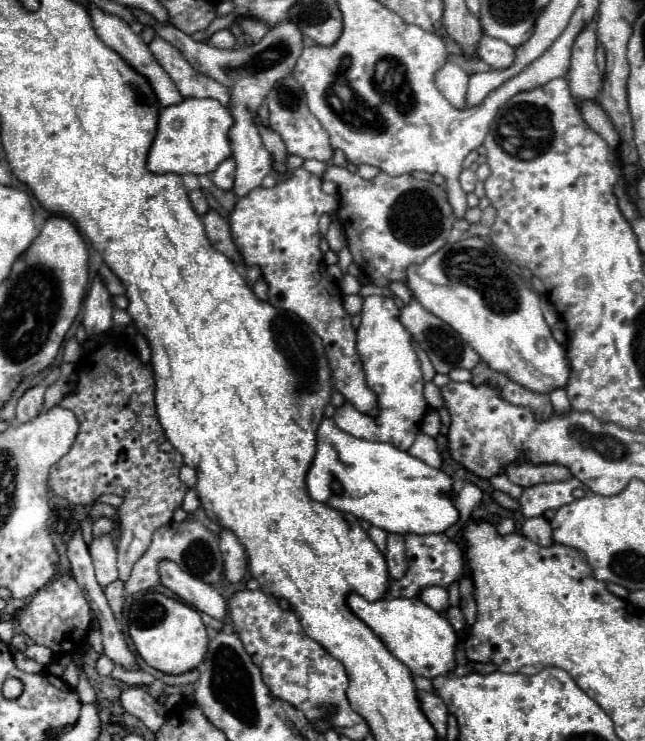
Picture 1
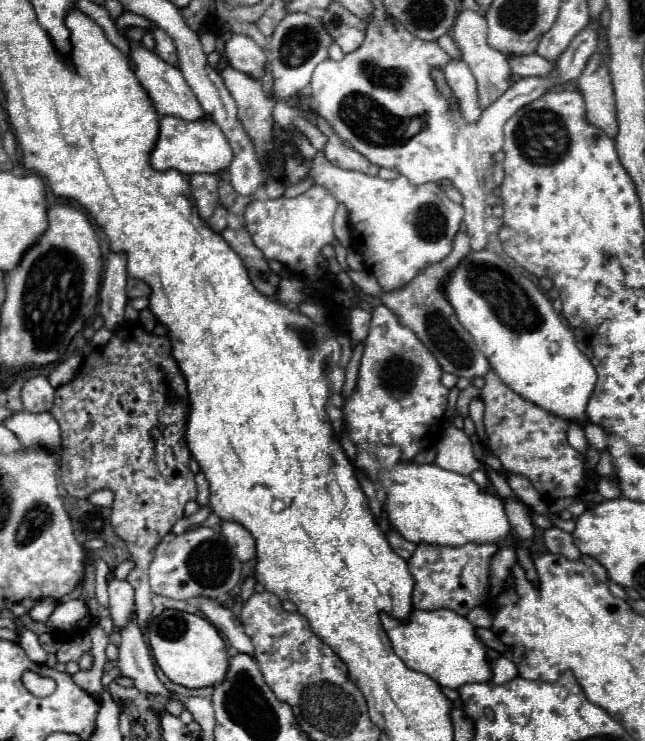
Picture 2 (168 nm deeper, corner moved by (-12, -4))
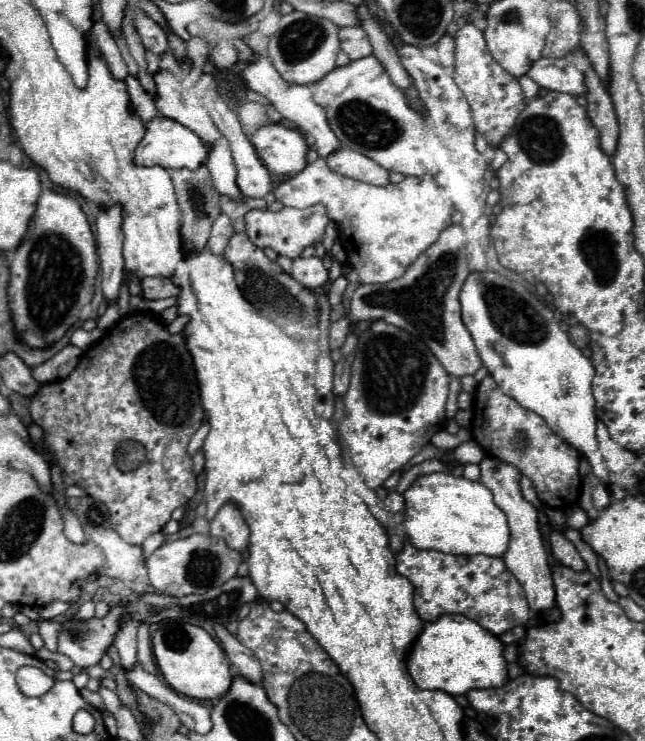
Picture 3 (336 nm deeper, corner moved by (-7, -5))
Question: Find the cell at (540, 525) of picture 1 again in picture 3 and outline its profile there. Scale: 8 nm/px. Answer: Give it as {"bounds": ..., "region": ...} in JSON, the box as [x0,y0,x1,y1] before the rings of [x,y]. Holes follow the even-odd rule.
{"bounds":[549,530,587,570],"region":[[[553,530],[553,532],[551,532],[549,544],[551,544],[553,556],[555,556],[561,564],[565,564],[565,566],[569,566],[569,568],[573,568],[573,570],[585,570],[585,568],[587,568],[585,562],[583,562],[583,558],[579,556],[577,548],[561,534],[561,530]]]}

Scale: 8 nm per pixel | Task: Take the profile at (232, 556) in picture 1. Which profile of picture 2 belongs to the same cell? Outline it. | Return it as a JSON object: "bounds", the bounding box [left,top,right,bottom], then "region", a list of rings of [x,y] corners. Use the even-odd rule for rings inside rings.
{"bounds":[222,521,256,561],"region":[[[222,521],[222,535],[228,541],[228,545],[234,545],[232,551],[236,553],[236,557],[240,561],[254,559],[254,555],[256,555],[256,541],[254,541],[252,533],[246,527],[242,527],[236,521]]]}

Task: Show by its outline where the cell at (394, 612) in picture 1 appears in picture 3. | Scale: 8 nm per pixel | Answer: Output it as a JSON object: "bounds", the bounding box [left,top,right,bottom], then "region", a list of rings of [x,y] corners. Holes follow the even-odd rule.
{"bounds":[405,614,507,696],"region":[[[443,614],[435,622],[427,622],[423,626],[421,634],[415,638],[413,646],[407,652],[405,664],[407,664],[407,672],[411,674],[411,678],[419,688],[443,690],[451,696],[459,696],[473,688],[497,688],[507,682],[507,668],[505,668],[507,662],[501,652],[503,652],[501,640],[495,634],[483,630],[475,620],[469,620],[461,614]]]}

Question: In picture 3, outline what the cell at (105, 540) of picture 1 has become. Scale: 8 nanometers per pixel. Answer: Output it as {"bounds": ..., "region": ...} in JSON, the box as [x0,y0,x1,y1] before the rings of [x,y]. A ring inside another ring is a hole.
{"bounds":[115,618,137,668],"region":[[[123,618],[123,630],[115,634],[115,646],[121,656],[121,666],[131,668],[137,660],[137,622],[131,622],[131,618]]]}

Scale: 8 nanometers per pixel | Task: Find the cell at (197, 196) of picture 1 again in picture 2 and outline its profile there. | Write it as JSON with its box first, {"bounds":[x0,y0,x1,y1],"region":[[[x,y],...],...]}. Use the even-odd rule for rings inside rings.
{"bounds":[208,207,228,233],"region":[[[218,207],[218,209],[214,211],[214,215],[208,219],[208,227],[210,227],[212,231],[216,231],[216,233],[224,231],[224,229],[226,229],[226,217],[228,217],[228,211],[226,211],[224,207]]]}

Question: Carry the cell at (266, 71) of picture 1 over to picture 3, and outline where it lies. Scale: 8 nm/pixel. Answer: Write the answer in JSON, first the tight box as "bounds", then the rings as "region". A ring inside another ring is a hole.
{"bounds":[269,12,339,84],"region":[[[291,12],[281,16],[279,30],[269,40],[269,58],[275,64],[275,70],[289,84],[313,84],[323,74],[335,68],[335,56],[339,52],[337,26],[331,20],[309,16],[303,12]]]}

